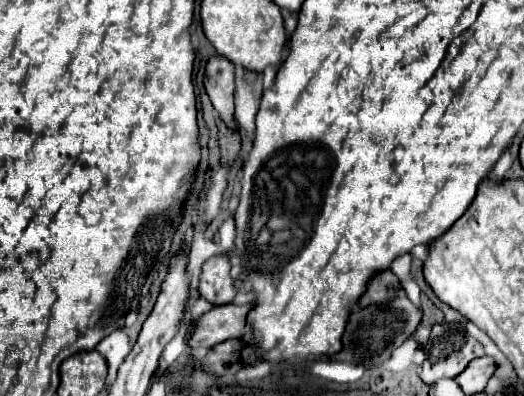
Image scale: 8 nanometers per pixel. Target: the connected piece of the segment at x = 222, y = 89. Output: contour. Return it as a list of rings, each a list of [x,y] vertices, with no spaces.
[[[213,56],[207,64],[205,72],[205,88],[207,94],[221,116],[221,120],[227,124],[227,128],[237,130],[237,122],[233,118],[235,110],[235,66],[223,58],[223,56]]]

